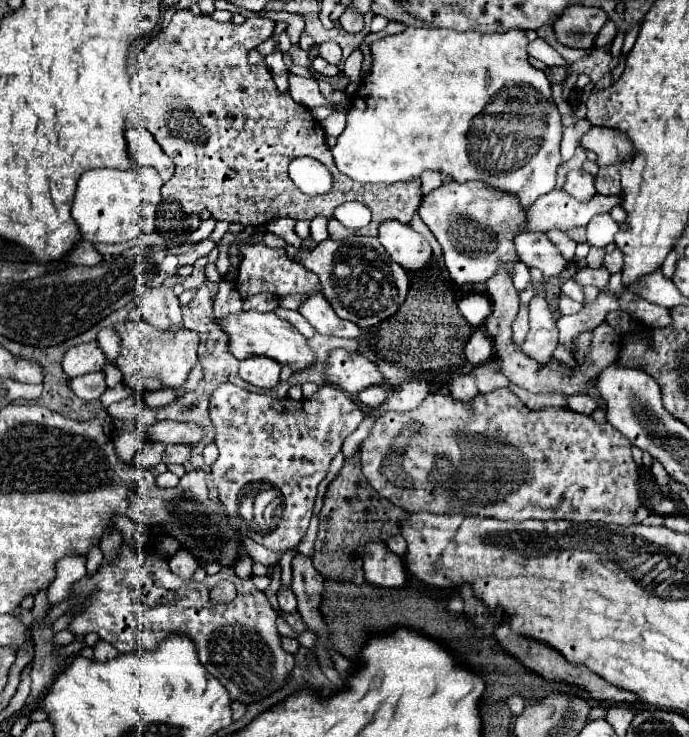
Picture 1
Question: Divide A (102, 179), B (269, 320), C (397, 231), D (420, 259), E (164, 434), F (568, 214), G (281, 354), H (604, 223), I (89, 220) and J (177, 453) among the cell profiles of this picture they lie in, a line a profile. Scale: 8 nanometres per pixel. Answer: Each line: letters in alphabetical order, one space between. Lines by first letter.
A I
B G
C D
E
F
H
J

